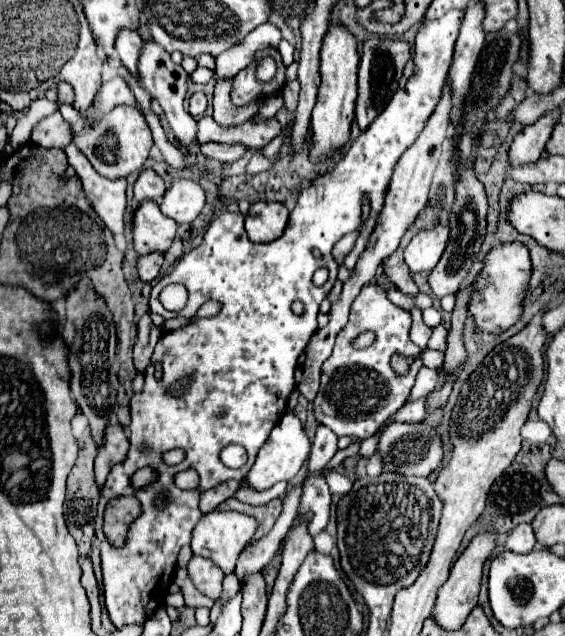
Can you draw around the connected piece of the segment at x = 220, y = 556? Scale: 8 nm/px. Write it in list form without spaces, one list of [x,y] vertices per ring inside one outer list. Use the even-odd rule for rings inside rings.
[[[209,512],[205,514],[199,524],[193,528],[193,540],[191,540],[191,550],[193,554],[201,554],[209,560],[213,560],[225,574],[233,572],[235,562],[239,552],[245,548],[245,544],[253,538],[257,530],[257,522],[245,514],[239,512]]]

